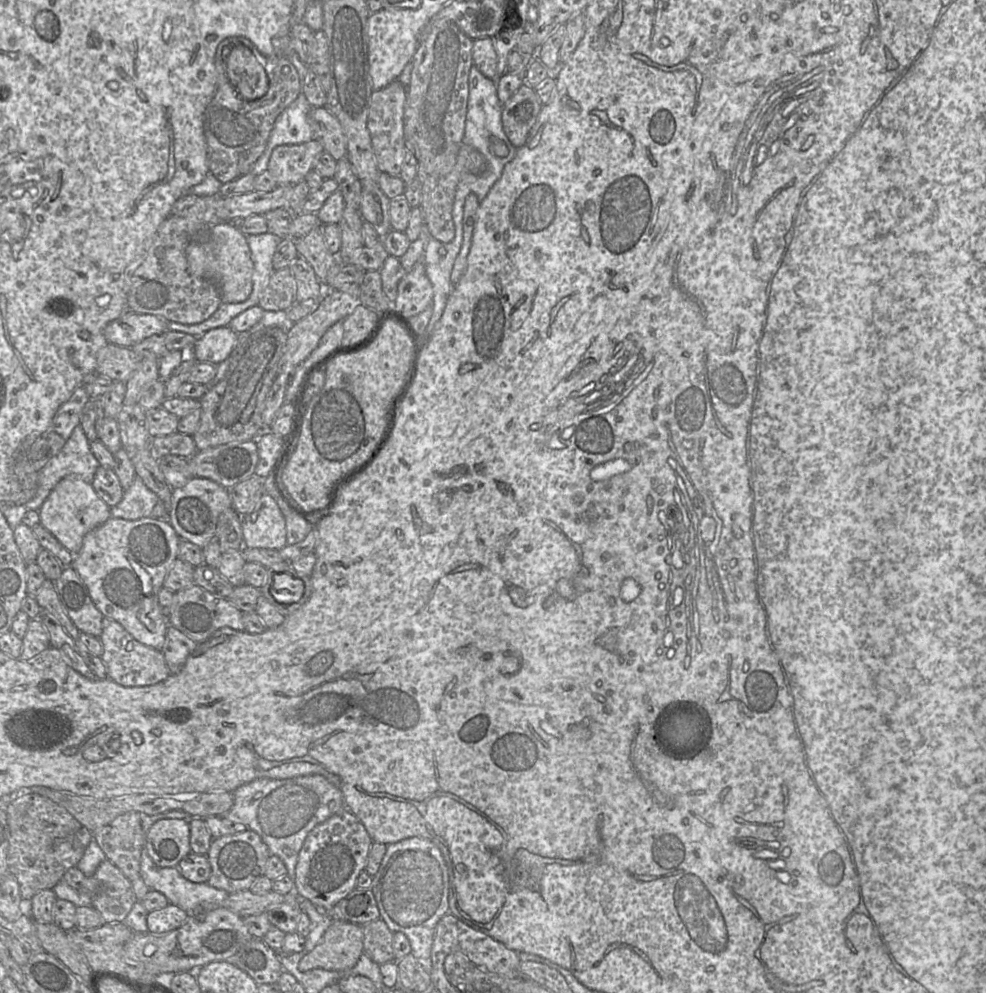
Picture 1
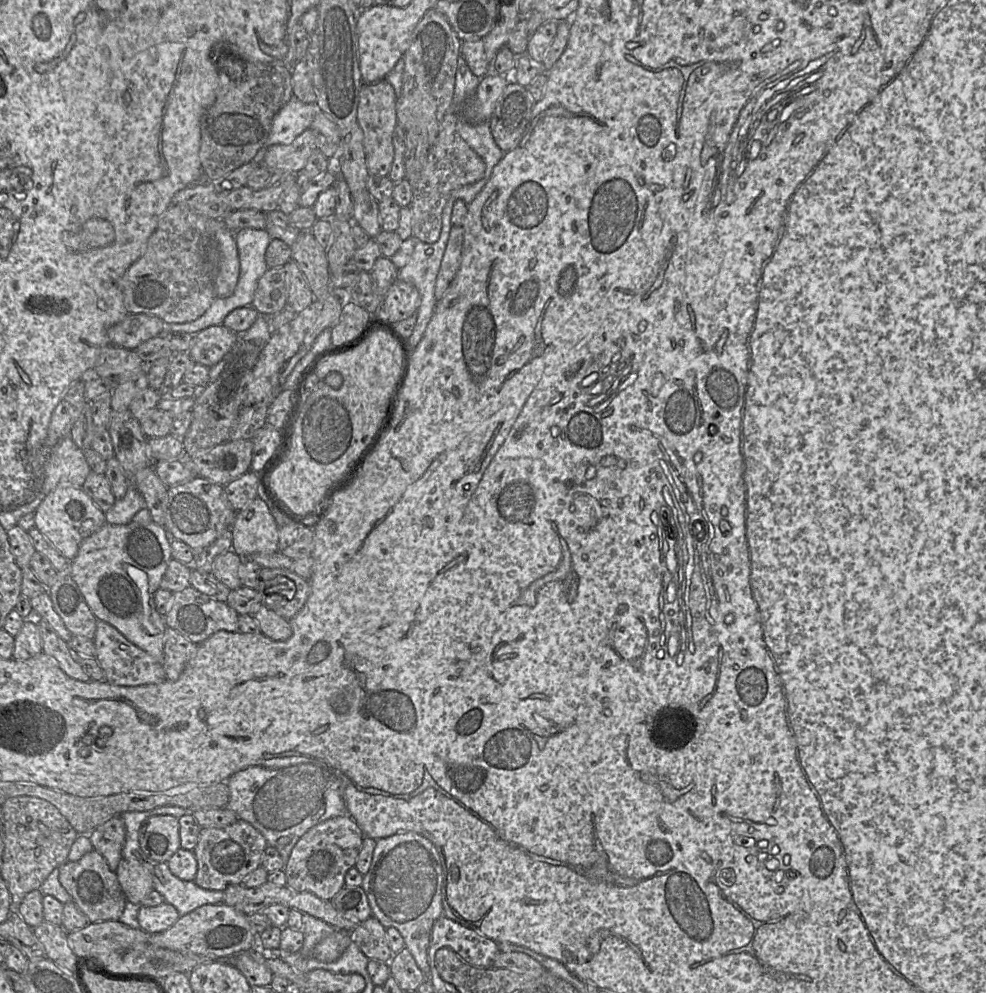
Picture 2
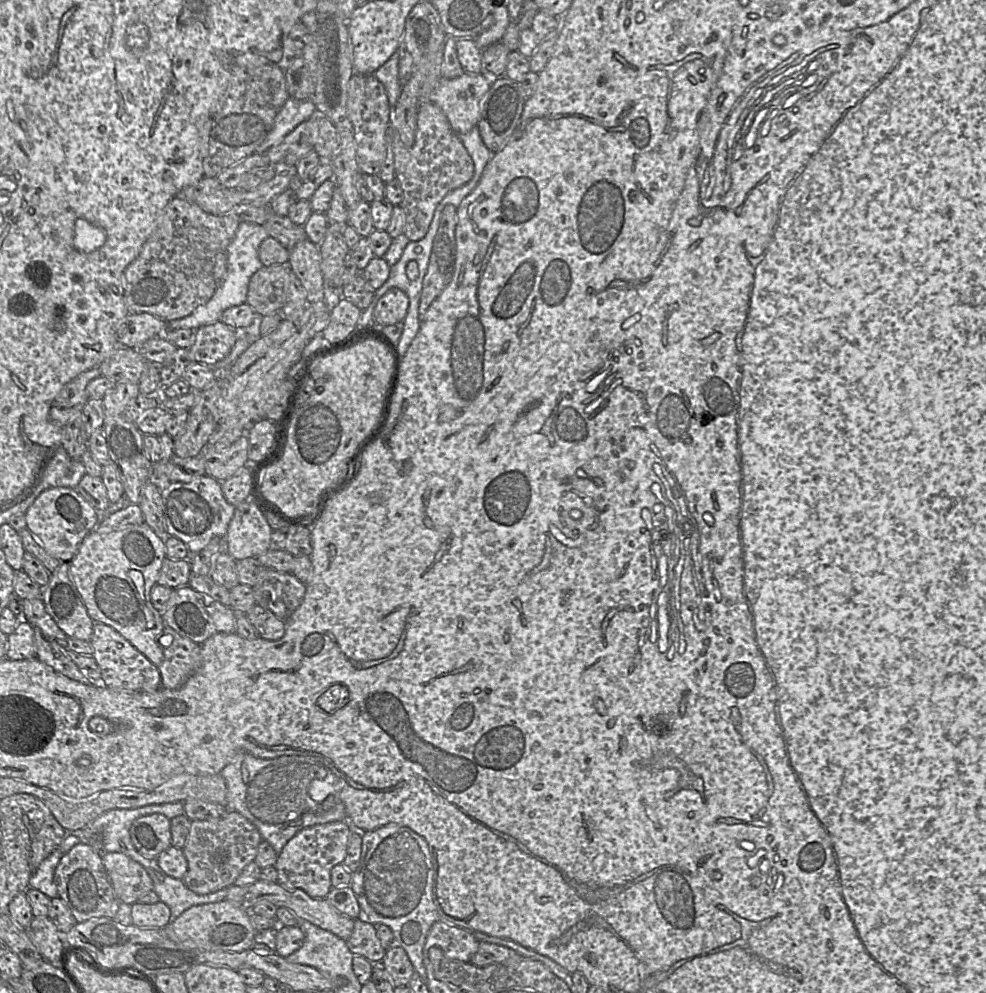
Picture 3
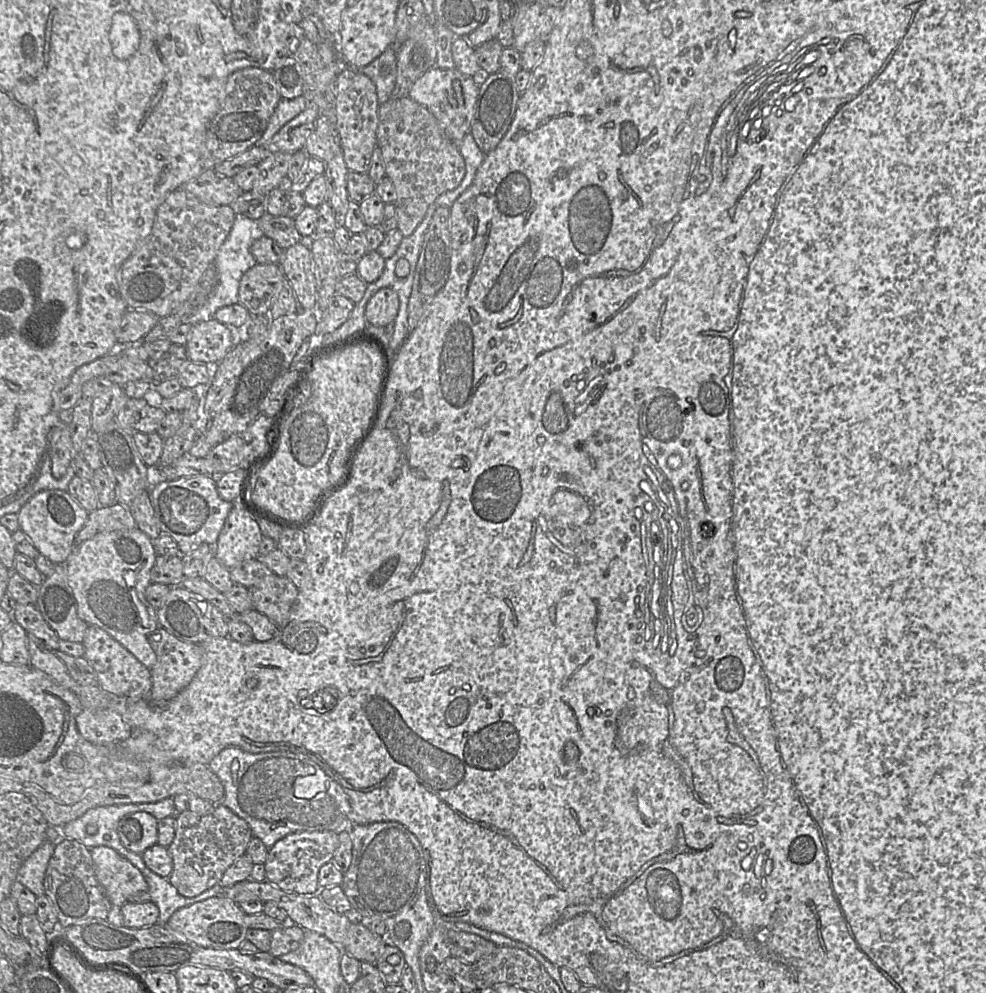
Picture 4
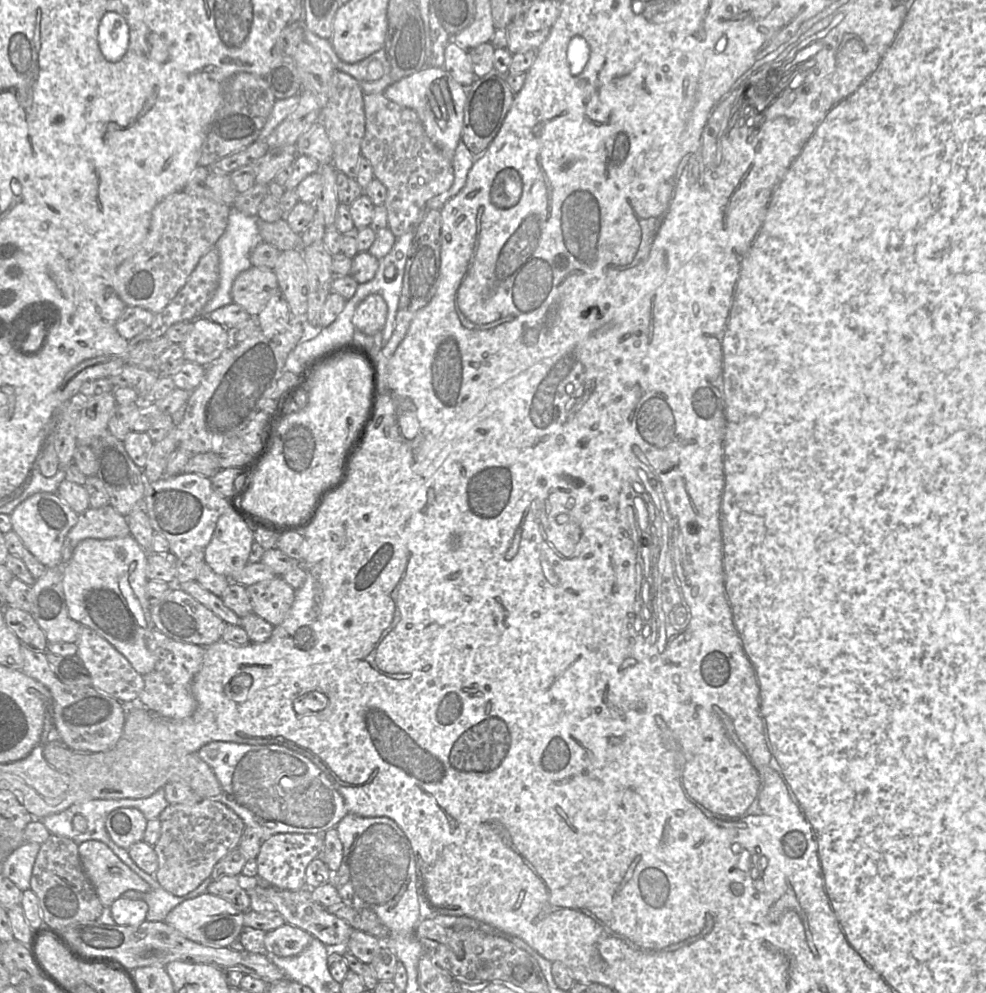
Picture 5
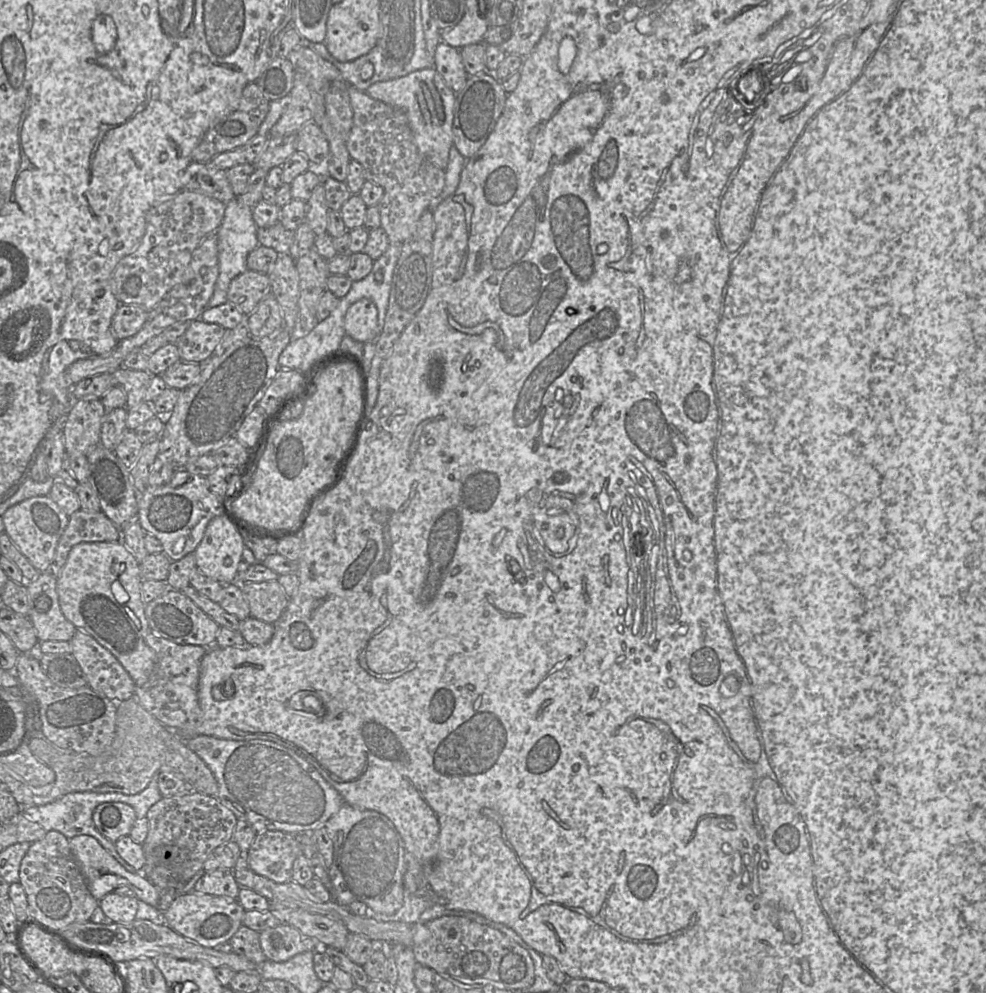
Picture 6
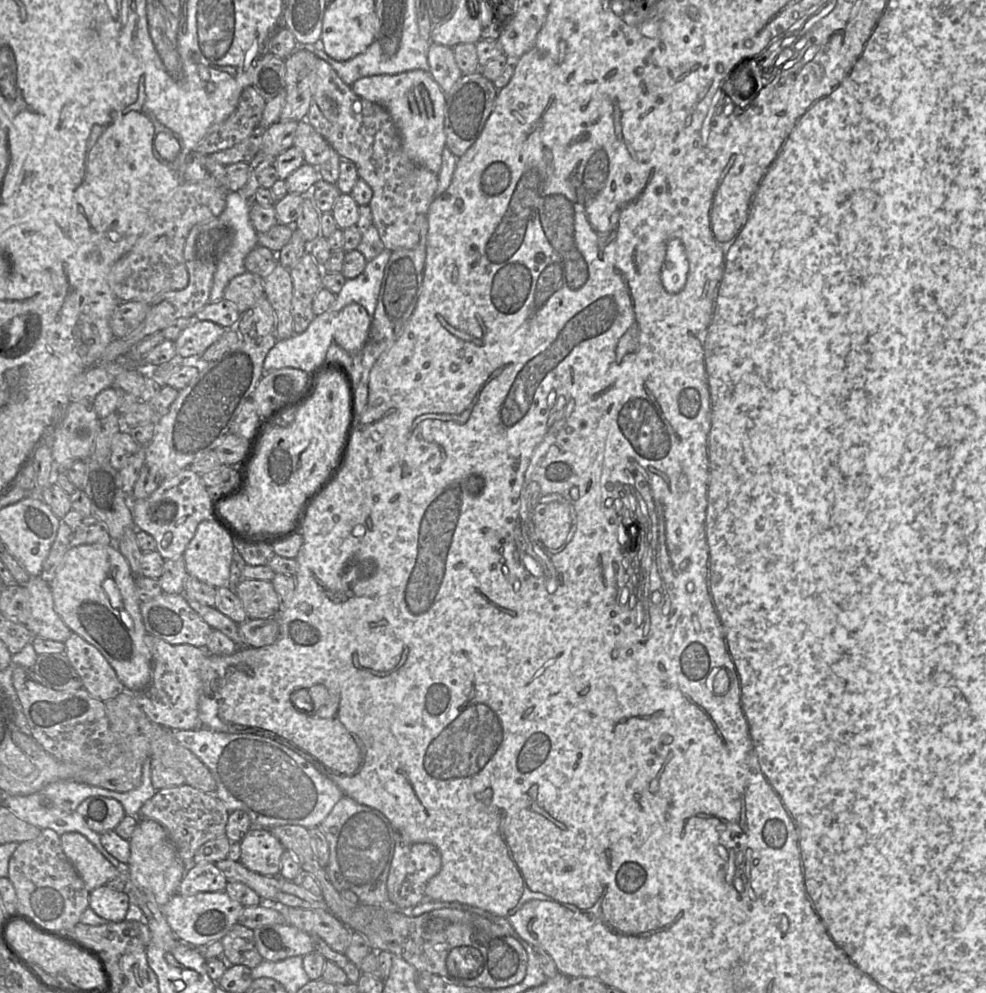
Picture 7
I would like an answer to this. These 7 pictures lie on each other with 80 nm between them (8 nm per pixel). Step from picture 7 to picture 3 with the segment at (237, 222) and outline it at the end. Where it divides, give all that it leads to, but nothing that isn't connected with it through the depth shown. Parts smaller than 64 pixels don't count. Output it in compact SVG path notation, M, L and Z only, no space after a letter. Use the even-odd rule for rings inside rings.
M240 221L236 233L226 247L227 266L226 275L221 284L218 285L212 298L205 304L197 307L190 315L167 322L170 330L191 329L220 321L223 312L231 307L246 303L248 285L252 275L264 265L261 262L258 250L260 244L270 237L263 225Z

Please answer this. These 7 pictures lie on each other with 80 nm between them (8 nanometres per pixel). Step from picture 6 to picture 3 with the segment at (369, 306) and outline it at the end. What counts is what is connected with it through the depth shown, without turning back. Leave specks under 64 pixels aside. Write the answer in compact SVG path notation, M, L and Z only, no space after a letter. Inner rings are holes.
M391 288L378 300L373 310L375 324L392 325L403 321L409 307L407 294L398 289Z

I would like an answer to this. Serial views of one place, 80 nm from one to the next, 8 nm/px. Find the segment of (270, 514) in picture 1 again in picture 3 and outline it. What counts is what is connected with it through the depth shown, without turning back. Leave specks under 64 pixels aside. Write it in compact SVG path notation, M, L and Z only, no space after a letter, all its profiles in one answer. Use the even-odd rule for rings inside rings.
M254 498L236 506L224 536L224 550L236 561L256 558L270 550L273 530L263 511L266 508Z

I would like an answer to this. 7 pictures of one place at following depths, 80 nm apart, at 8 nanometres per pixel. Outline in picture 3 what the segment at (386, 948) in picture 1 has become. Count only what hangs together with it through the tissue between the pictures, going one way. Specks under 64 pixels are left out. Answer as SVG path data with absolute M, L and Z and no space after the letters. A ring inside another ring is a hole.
M364 919L354 921L347 945L354 955L363 956L372 963L380 963L387 950L377 936L375 925Z

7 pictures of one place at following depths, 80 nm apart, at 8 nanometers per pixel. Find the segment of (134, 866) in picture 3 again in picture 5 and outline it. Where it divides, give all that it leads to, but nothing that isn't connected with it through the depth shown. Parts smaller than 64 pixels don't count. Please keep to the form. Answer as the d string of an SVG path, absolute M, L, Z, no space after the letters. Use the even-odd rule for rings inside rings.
M87 840L78 850L85 874L104 907L110 907L127 890L150 890L149 884L103 842Z

